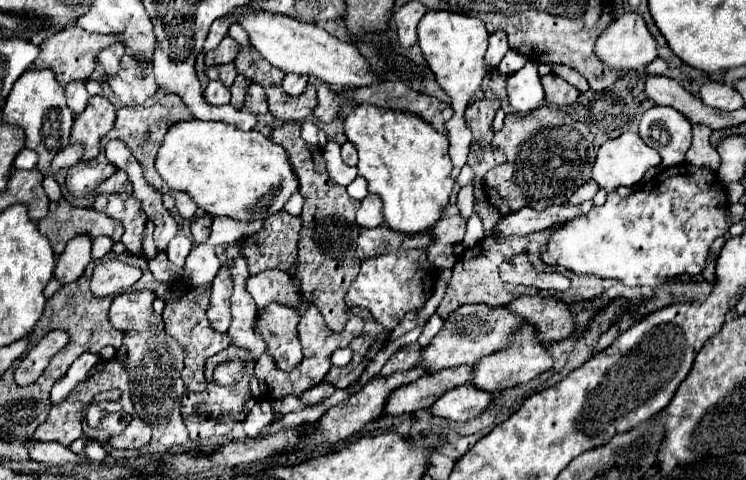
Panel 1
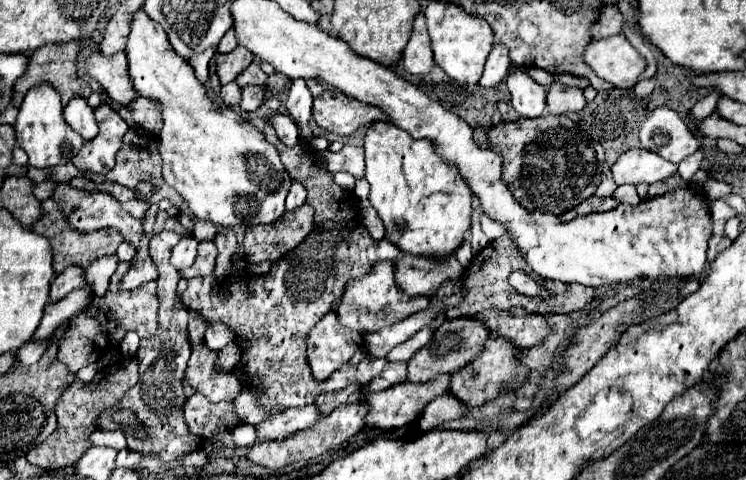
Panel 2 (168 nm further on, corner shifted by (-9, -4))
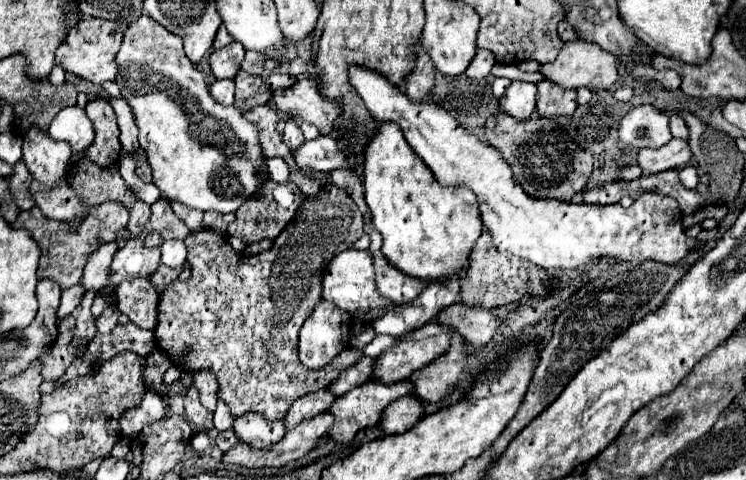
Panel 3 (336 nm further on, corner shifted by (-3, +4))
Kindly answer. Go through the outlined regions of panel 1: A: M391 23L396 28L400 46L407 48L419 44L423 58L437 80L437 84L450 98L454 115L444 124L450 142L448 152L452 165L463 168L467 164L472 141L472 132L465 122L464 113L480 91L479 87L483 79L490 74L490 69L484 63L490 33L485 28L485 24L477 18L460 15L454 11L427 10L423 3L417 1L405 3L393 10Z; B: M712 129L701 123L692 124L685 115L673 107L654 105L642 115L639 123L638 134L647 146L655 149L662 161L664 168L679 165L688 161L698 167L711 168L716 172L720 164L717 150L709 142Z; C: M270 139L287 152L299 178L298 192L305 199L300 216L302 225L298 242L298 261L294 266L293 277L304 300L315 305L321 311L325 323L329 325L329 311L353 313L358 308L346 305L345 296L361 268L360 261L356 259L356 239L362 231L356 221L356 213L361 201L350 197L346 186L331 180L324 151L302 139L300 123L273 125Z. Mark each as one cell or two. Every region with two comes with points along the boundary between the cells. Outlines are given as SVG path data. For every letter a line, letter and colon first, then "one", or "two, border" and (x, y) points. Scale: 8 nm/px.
A: two, border (428, 10), (416, 24), (418, 43)
B: two, border (694, 124), (691, 127), (691, 141), (686, 154), (687, 160)
C: one

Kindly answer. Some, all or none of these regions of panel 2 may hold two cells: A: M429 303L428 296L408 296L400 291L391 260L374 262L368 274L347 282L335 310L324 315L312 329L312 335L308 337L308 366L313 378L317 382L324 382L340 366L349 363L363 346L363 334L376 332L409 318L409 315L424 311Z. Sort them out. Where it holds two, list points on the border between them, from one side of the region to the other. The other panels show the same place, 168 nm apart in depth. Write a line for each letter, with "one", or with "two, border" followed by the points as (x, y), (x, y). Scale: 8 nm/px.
A: two, border (335, 310), (338, 321), (343, 326), (358, 330), (362, 334)

